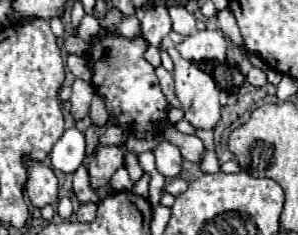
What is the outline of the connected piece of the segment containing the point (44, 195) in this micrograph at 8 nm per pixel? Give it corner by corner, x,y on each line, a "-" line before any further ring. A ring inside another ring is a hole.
24,155
24,167
28,173
26,193
32,205
34,207
54,205
58,201
58,179
54,171
44,163
30,159
28,155

